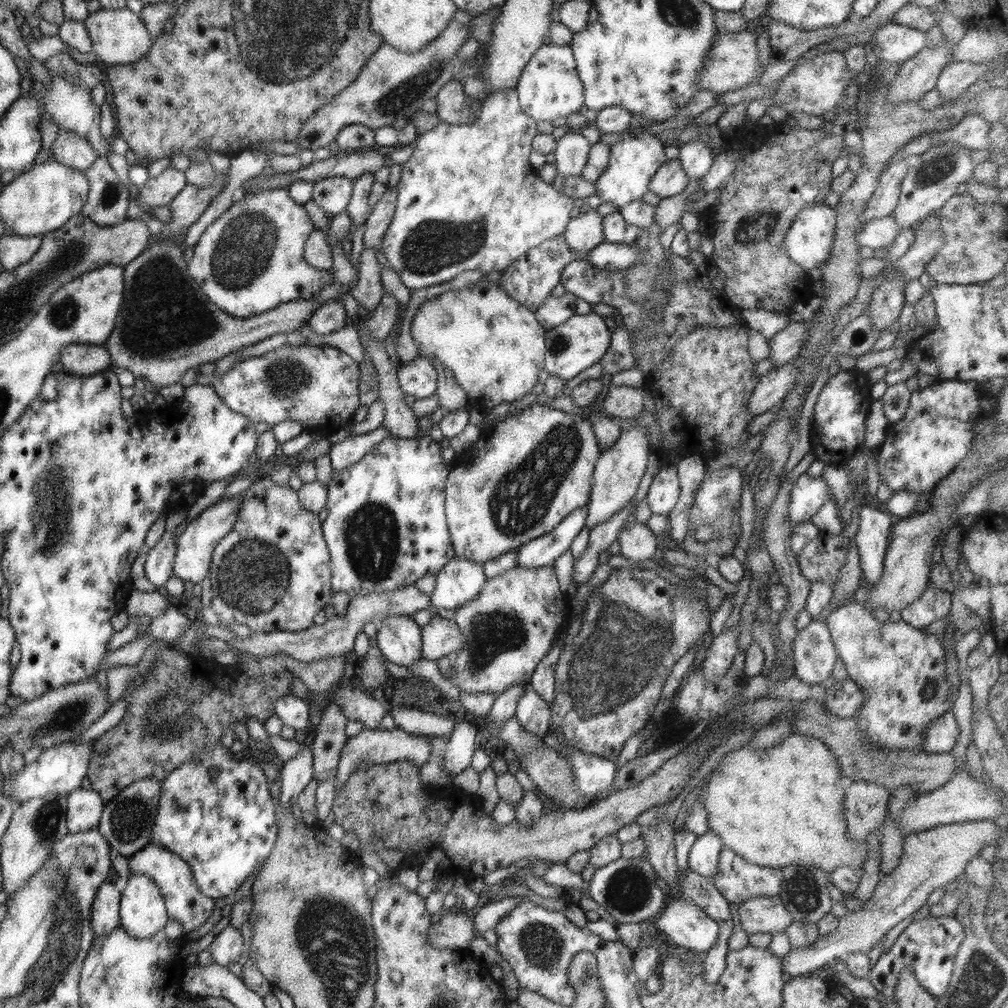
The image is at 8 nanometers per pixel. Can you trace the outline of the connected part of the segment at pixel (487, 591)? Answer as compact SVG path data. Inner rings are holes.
M514 566L506 572L487 579L480 594L456 610L453 621L464 633L466 642L462 650L454 652L450 657L454 668L451 668L451 676L448 679L461 691L492 693L496 696L516 684L529 682L532 673L548 652L553 640L560 631L566 630L570 620L569 602L571 599L572 596L562 592L553 566L540 568Z

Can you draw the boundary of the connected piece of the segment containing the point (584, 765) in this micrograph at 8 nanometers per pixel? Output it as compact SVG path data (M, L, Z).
M568 745L568 749L568 761L572 765L578 791L586 797L585 803L595 801L597 796L604 794L612 786L618 770L616 763L600 756L584 754L576 746Z

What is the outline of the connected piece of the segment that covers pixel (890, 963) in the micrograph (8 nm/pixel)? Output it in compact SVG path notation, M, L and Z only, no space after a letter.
M951 915L932 916L916 919L904 929L886 953L882 953L878 962L869 972L872 986L882 992L885 998L895 998L899 974L907 966L913 970L917 983L932 996L941 997L948 988L953 964L965 932L962 923Z

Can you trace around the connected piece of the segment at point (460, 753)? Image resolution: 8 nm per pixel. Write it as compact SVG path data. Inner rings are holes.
M458 720L453 724L442 764L446 774L454 778L466 768L471 767L472 757L476 752L476 734L478 730L472 722Z

